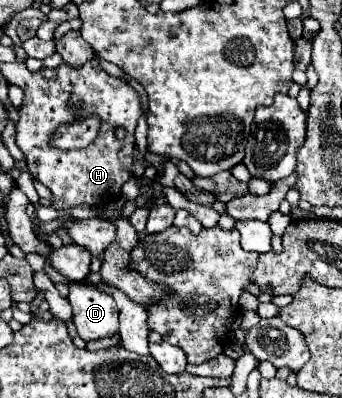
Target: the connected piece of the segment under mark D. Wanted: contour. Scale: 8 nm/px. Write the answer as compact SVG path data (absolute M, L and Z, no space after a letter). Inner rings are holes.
M70 282L68 290L74 324L82 340L88 342L118 332L118 308L110 294L88 282Z

